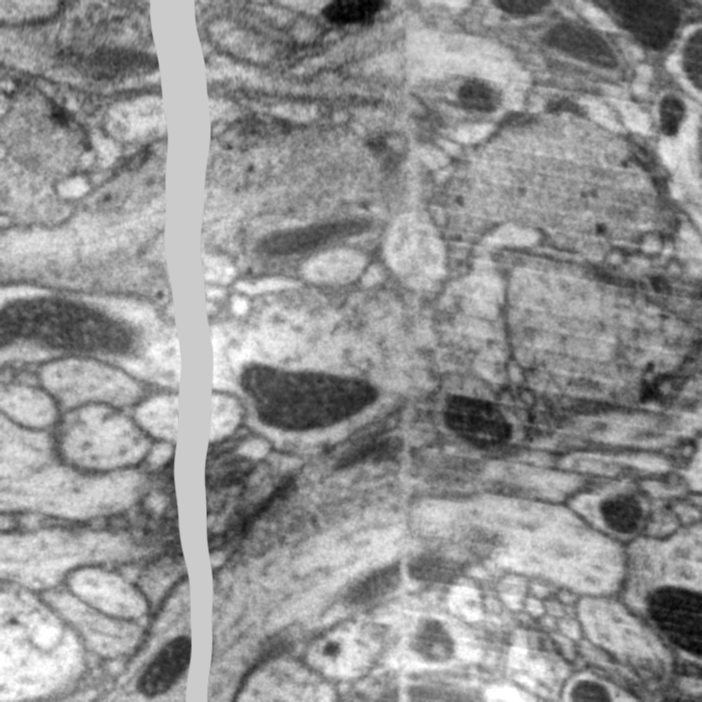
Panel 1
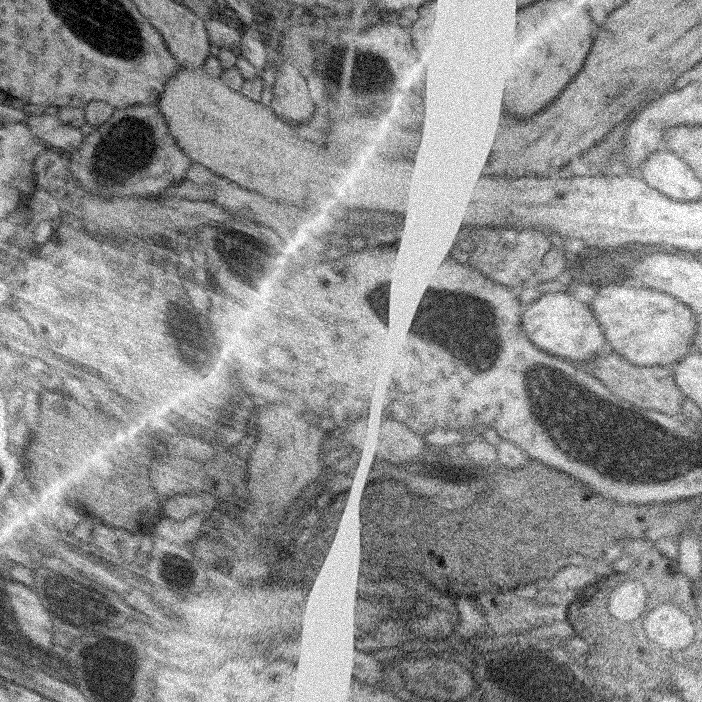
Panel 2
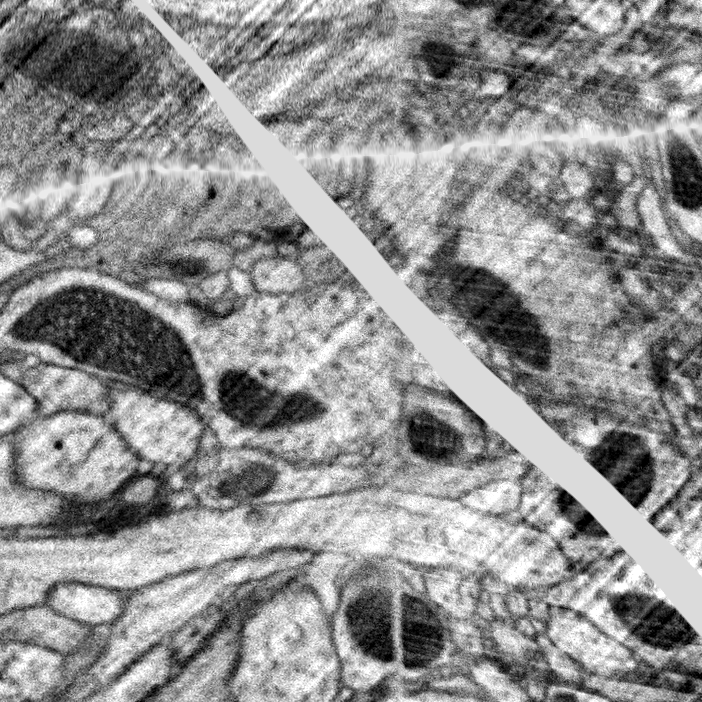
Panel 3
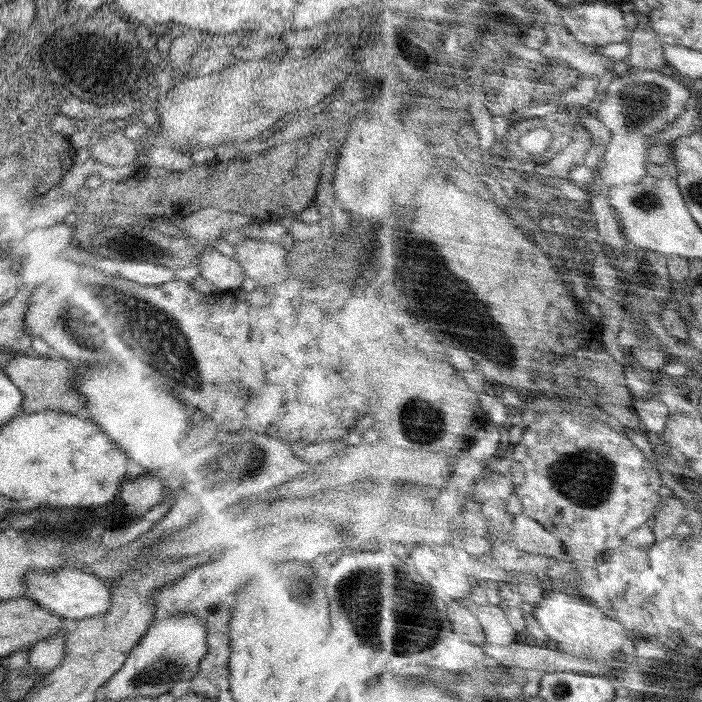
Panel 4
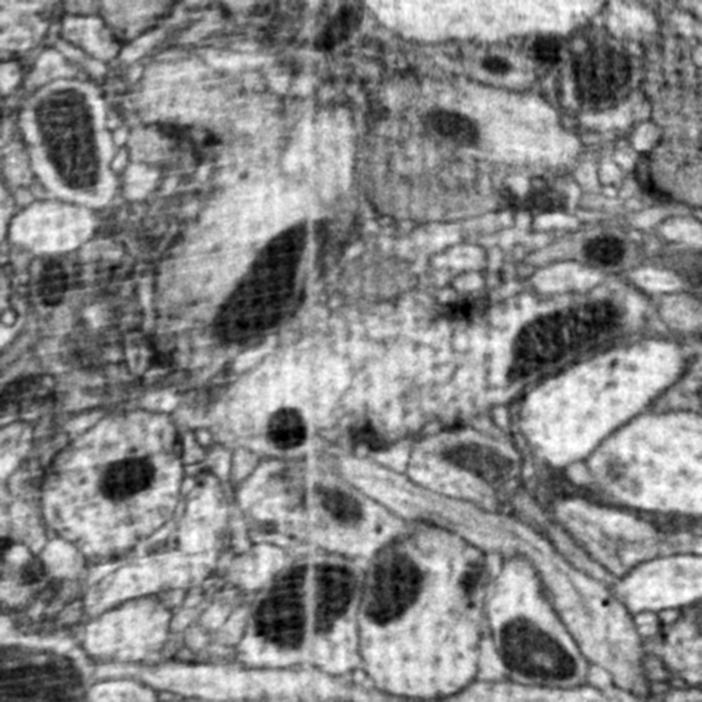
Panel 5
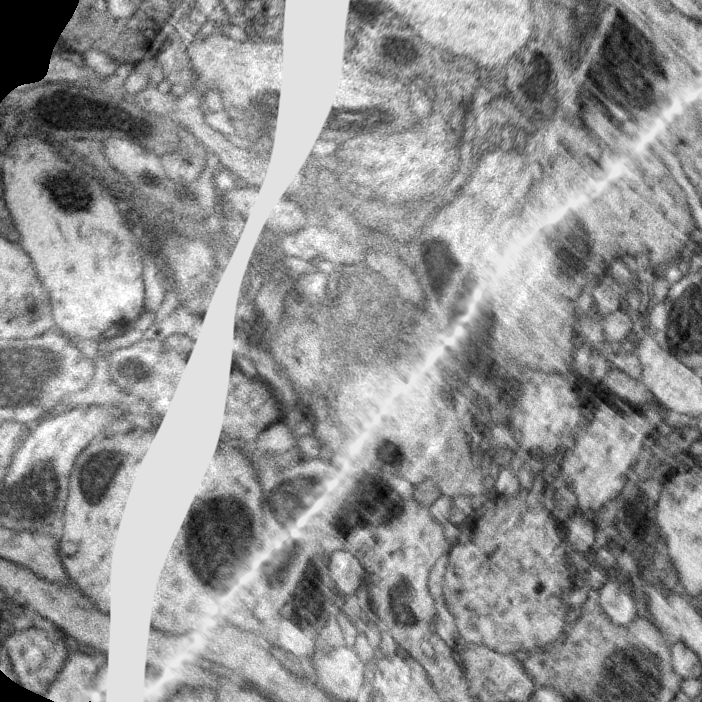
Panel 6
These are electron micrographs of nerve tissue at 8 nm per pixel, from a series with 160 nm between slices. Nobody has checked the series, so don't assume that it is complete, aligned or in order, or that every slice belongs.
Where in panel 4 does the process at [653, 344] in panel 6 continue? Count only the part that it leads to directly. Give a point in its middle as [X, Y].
[654, 215]

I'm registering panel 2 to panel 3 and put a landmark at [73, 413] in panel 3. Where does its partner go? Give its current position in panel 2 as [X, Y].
[658, 366]

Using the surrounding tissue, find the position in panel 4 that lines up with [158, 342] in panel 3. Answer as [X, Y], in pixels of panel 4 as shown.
[154, 328]

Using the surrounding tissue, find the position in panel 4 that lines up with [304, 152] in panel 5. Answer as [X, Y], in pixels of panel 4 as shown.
[393, 147]

